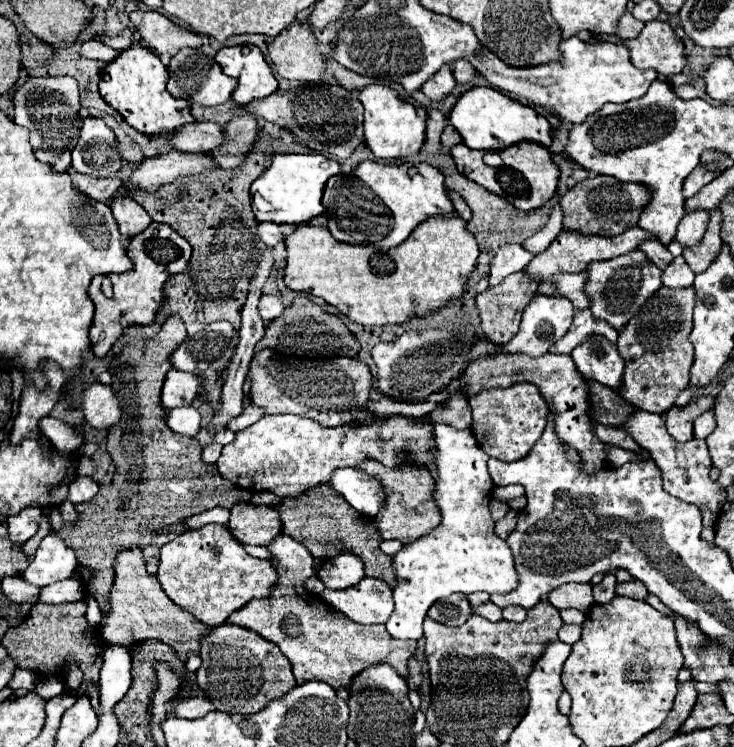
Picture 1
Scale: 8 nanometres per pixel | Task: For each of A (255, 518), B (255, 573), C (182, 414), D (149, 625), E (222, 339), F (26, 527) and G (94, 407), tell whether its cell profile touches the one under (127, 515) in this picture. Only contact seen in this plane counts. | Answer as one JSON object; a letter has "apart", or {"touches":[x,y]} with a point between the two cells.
{"A":{"touches":[240,502]},"B":{"touches":[170,541]},"C":{"touches":[172,429]},"D":{"touches":[113,569]},"E":{"touches":[173,350]},"F":"apart","G":{"touches":[119,405]}}

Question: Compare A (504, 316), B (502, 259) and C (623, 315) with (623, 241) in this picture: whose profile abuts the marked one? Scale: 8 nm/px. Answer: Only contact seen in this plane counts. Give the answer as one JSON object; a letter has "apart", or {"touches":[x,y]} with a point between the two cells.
{"A":{"touches":[529,278]},"B":{"touches":[528,263]},"C":{"touches":[609,259]}}

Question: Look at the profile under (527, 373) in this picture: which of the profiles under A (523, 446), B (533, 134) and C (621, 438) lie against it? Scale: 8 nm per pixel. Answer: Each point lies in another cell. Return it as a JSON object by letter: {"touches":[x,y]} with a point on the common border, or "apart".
{"A":{"touches":[514,385]},"B":"apart","C":{"touches":[596,435]}}

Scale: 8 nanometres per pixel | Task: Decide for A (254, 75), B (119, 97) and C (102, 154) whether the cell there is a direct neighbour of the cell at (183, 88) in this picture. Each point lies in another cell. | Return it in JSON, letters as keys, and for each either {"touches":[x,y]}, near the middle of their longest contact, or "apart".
{"A":{"touches":[227,75]},"B":{"touches":[171,93]},"C":"apart"}

